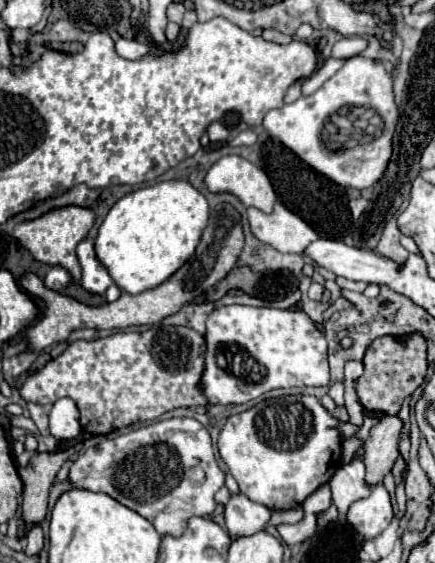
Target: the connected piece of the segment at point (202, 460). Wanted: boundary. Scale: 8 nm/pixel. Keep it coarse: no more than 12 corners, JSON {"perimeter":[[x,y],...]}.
{"perimeter":[[171,417],[89,447],[73,487],[179,537],[225,485],[207,429]]}

